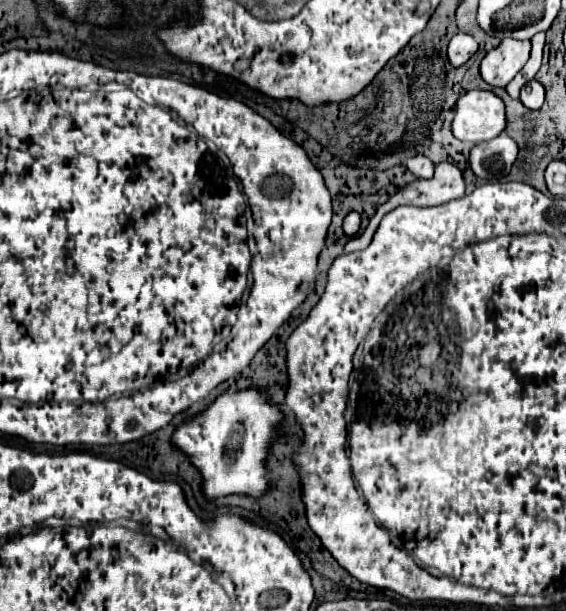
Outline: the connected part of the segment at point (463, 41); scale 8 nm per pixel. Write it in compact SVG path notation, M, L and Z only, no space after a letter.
M457 33L453 39L451 39L451 43L449 43L449 49L447 49L447 57L449 57L449 63L453 65L453 67L461 67L461 65L465 65L469 59L471 59L471 55L477 51L477 41L471 37L471 35L467 35L467 33Z

